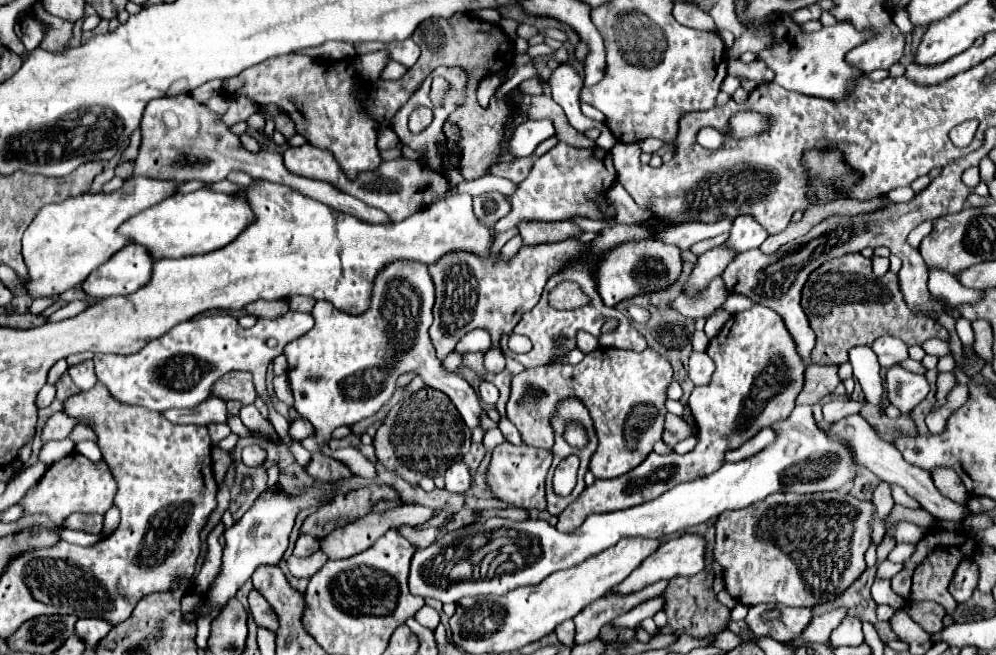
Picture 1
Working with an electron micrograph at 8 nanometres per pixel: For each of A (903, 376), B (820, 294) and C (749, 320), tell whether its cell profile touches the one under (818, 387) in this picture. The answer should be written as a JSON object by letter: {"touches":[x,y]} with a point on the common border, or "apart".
{"A":"apart","B":{"touches":[825,364]},"C":{"touches":[802,386]}}

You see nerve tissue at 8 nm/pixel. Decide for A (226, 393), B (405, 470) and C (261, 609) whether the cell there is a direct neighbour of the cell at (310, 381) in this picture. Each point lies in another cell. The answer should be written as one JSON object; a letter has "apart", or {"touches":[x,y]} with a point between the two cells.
{"A":"apart","B":{"touches":[452,403]},"C":"apart"}

